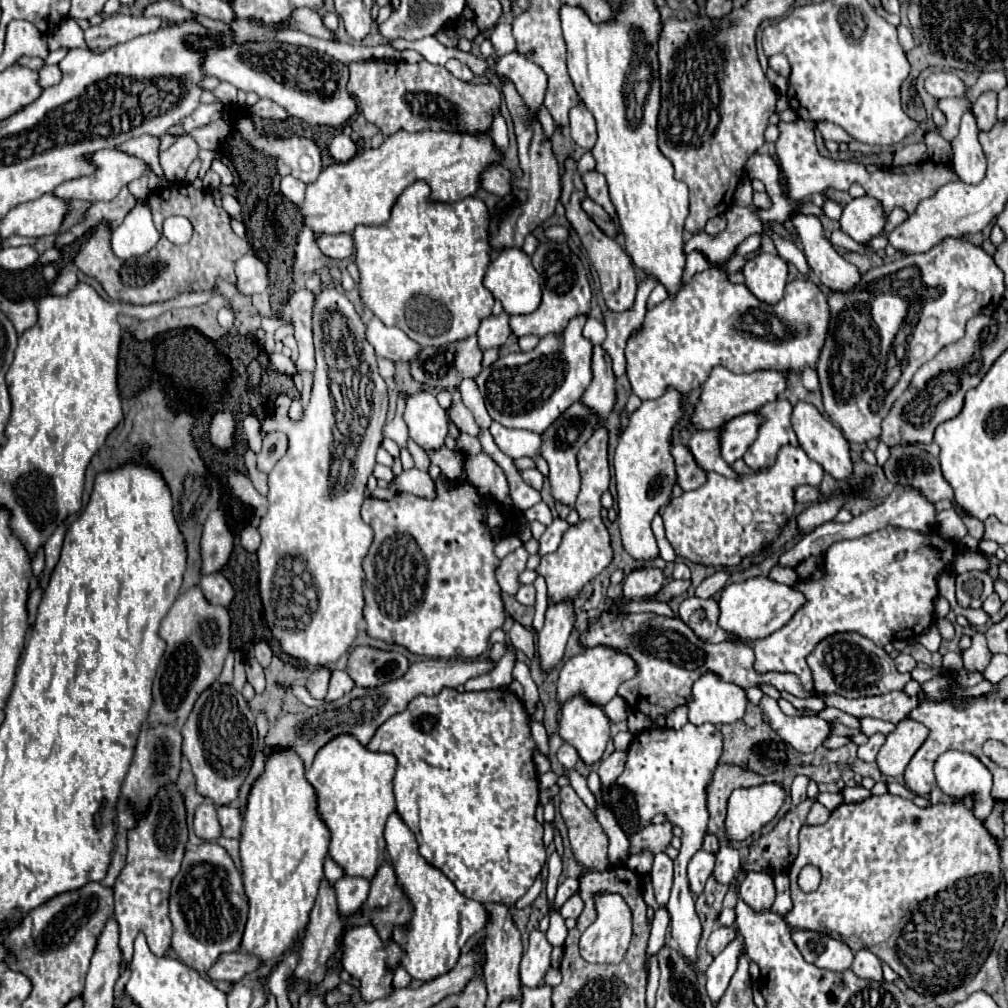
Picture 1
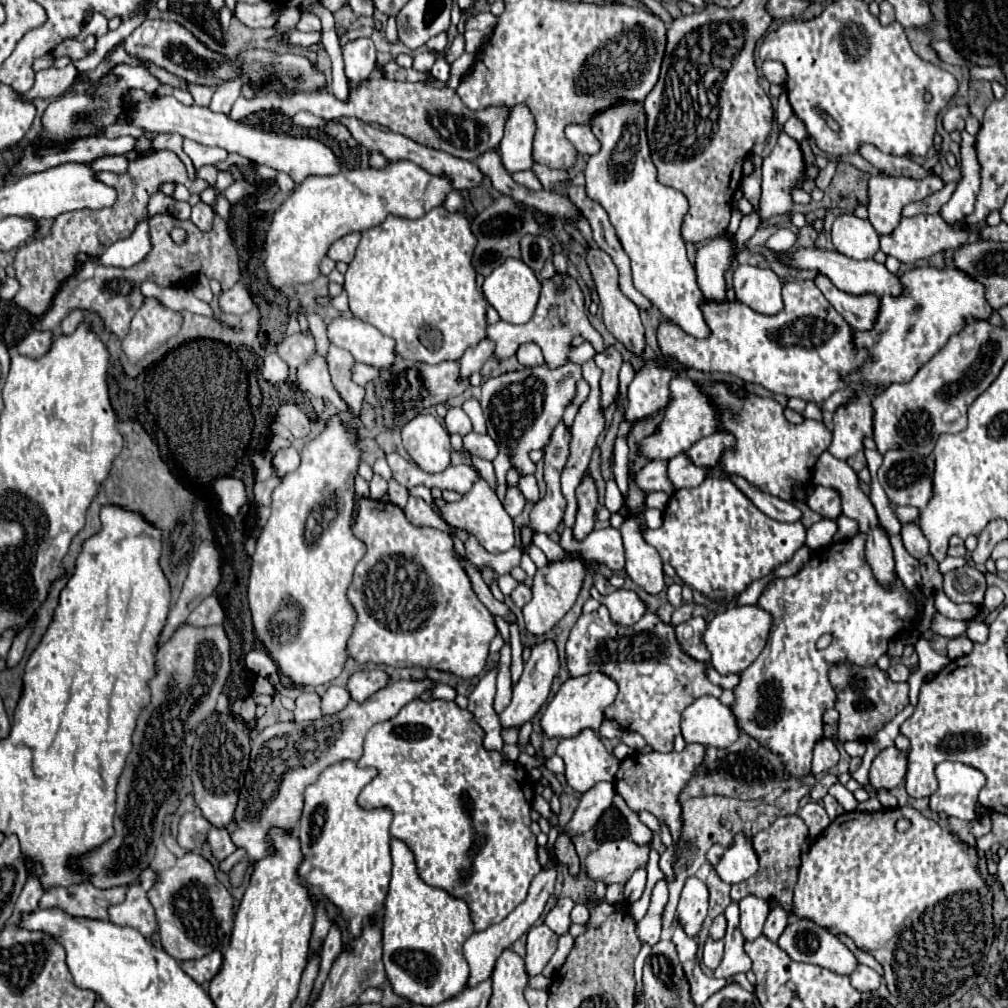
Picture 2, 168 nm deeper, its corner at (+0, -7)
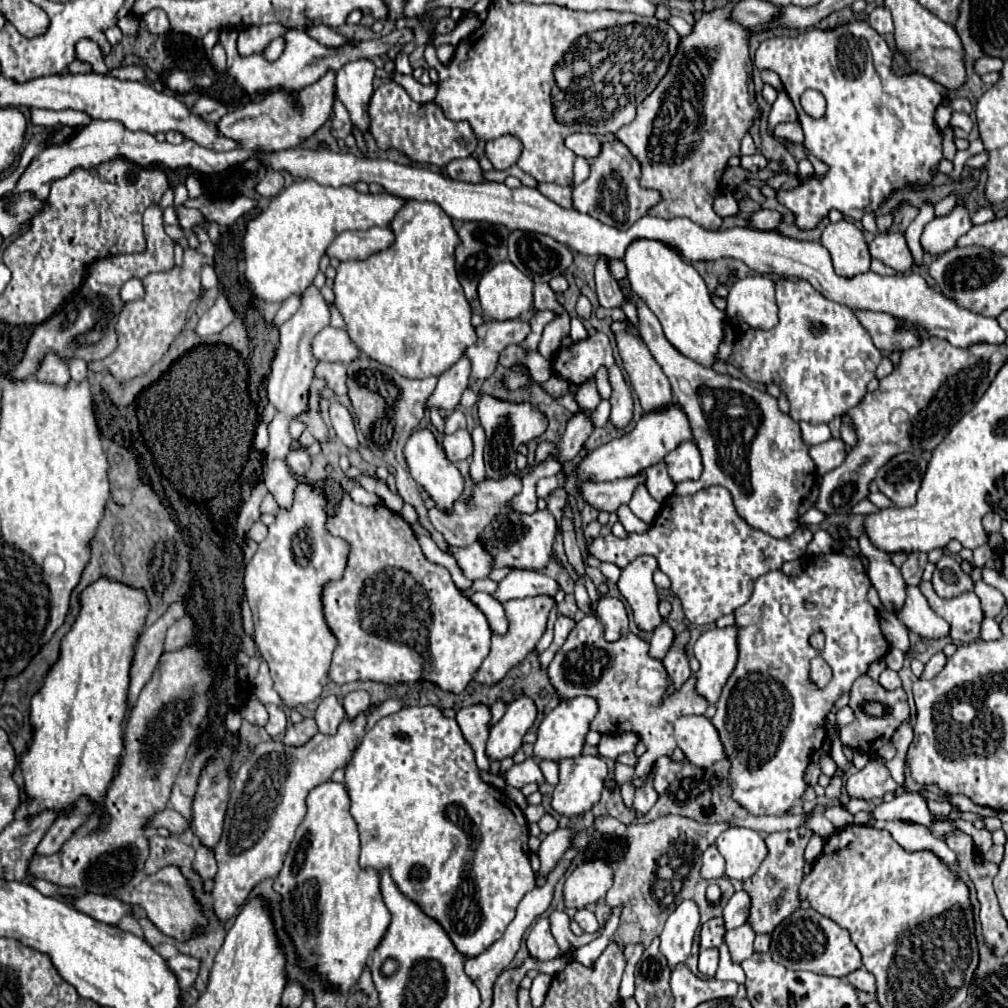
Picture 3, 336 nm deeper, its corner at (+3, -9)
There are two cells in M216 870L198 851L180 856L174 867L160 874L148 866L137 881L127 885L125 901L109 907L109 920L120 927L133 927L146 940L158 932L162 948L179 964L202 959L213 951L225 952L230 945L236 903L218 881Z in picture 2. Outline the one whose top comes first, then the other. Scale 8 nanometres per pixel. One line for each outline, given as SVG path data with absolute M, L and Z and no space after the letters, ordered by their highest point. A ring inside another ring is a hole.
M198 851L180 856L174 867L162 871L148 897L158 918L162 948L175 961L202 959L213 951L225 952L230 945L236 903L230 891L218 881L216 870Z
M150 866L143 869L138 880L127 885L126 898L123 903L111 905L108 909L109 920L120 927L133 927L142 933L146 940L158 932L158 918L151 905L148 891L158 882L159 874Z

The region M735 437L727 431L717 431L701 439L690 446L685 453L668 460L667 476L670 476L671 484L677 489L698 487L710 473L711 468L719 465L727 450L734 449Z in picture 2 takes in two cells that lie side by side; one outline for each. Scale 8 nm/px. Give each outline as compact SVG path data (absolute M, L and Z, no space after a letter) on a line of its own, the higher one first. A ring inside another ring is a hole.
M717 431L690 446L685 452L686 456L695 465L716 467L722 461L727 450L734 449L735 437L727 431Z
M685 453L668 460L667 476L677 489L698 487L710 473L711 468L693 464Z

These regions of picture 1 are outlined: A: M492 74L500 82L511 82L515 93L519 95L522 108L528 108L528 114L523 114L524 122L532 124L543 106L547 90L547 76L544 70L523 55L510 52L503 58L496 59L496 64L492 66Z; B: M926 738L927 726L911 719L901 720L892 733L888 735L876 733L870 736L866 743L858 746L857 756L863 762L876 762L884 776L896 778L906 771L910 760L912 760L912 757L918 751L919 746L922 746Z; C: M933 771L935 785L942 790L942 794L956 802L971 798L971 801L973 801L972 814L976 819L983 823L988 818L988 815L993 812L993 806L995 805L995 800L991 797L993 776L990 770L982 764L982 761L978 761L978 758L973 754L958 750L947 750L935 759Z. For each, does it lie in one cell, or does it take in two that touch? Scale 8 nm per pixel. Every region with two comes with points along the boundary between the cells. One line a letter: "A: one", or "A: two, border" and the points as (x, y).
A: one
B: two, border (886, 735), (883, 743), (877, 750), (875, 761)
C: one

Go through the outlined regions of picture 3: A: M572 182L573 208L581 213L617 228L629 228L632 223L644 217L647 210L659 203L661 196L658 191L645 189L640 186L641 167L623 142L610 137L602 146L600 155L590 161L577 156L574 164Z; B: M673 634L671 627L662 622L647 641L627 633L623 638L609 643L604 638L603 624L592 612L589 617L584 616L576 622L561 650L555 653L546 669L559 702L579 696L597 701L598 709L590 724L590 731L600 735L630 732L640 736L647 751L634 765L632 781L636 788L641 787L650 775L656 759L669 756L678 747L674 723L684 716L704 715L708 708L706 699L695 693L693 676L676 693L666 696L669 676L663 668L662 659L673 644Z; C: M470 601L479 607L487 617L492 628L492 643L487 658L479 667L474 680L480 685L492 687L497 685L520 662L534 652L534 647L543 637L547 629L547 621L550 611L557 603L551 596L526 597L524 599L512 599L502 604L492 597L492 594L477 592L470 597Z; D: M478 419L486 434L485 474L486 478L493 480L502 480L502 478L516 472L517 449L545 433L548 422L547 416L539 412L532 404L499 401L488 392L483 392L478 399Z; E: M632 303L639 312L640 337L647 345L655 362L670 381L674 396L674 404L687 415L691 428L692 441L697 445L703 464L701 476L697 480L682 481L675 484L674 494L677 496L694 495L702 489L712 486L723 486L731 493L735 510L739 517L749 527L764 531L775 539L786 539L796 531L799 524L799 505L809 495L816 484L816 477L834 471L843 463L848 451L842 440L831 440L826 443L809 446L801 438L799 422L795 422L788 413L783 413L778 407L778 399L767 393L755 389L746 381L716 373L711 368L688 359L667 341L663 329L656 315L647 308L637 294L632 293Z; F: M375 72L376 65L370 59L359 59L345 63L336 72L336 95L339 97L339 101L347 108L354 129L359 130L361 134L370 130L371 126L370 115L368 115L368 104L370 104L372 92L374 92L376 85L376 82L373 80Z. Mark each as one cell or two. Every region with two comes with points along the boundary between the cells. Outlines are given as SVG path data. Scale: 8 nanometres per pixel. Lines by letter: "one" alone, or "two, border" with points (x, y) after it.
A: two, border (591, 161), (589, 163), (589, 174), (582, 181), (573, 185)
B: two, border (648, 641), (647, 652), (653, 658), (661, 660)
C: two, border (502, 604), (501, 607), (507, 621), (507, 628), (501, 633), (492, 632)
D: one
E: two, border (809, 446), (808, 455), (814, 462), (815, 471), (818, 475)
F: one

